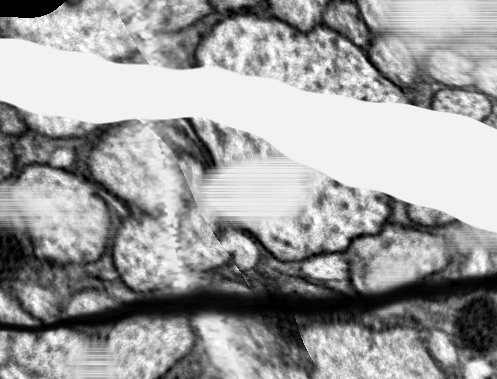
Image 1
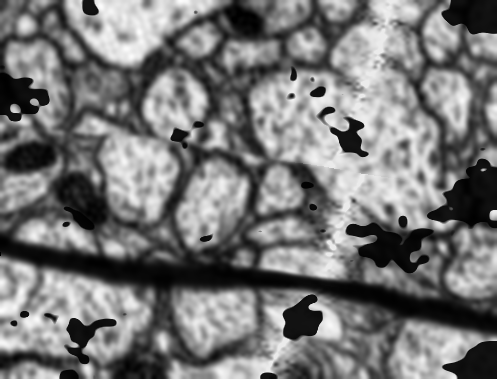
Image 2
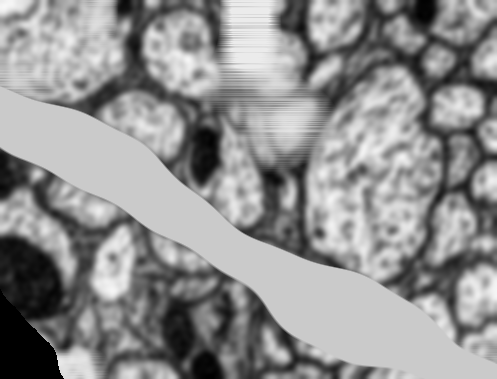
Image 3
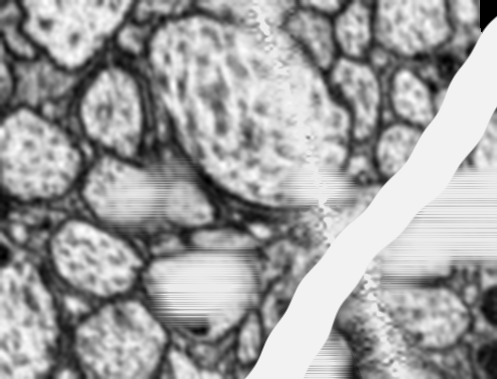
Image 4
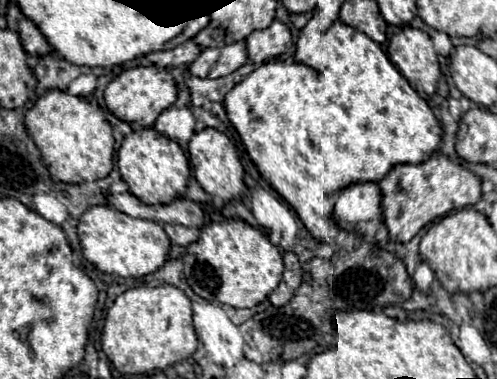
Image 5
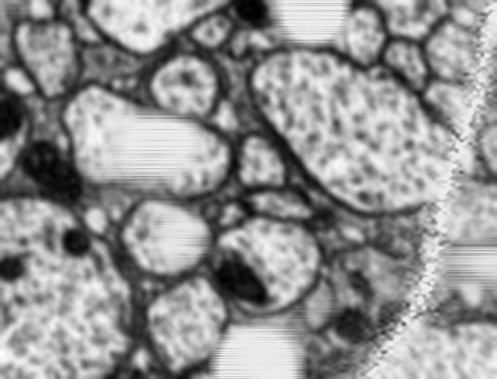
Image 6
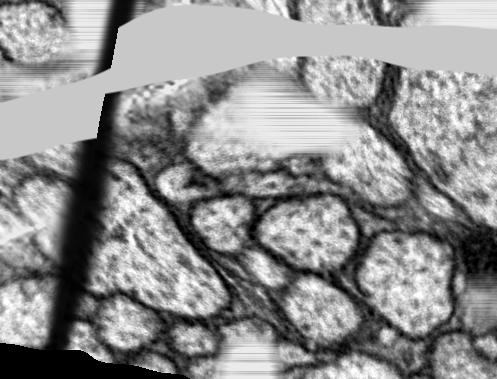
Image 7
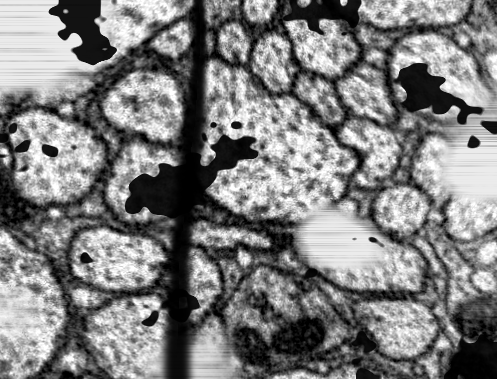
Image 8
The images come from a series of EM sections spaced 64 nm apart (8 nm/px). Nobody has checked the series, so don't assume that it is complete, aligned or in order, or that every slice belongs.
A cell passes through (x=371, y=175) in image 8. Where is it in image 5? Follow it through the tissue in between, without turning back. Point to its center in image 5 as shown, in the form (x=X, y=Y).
(x=411, y=52)

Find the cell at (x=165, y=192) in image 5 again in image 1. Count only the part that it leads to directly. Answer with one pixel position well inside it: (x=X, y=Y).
(x=151, y=257)

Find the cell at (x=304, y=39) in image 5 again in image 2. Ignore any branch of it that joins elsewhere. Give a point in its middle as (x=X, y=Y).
(x=361, y=52)

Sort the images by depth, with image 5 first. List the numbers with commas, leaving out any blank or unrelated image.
5, 1, 7, 3, 2, 6, 4, 8

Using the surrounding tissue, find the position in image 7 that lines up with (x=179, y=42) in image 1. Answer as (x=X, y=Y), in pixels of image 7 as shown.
(x=248, y=307)

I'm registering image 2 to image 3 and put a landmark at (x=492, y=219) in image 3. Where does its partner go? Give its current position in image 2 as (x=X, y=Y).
(x=465, y=54)

